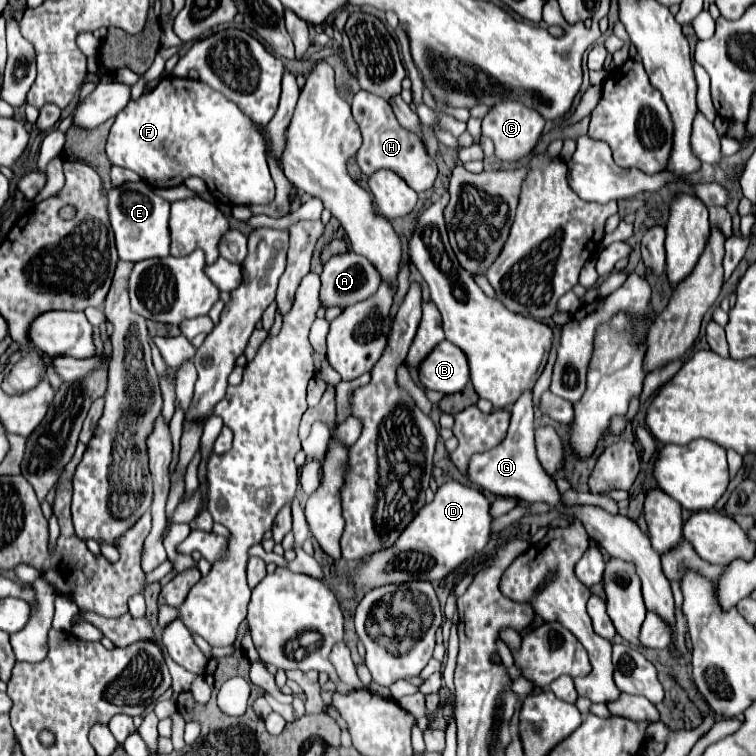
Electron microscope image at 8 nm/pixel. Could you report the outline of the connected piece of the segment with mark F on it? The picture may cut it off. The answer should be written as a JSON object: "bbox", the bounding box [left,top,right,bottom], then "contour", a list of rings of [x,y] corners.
{"bbox":[106,77,274,205],"contour":[[[164,77],[150,93],[130,101],[110,129],[106,155],[112,165],[138,173],[150,187],[176,187],[194,175],[200,177],[210,195],[224,205],[266,205],[274,199],[274,181],[266,163],[262,131],[238,109],[236,103],[198,79]]]}

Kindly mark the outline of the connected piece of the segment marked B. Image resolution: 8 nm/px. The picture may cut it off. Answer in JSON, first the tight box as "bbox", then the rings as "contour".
{"bbox":[418,341,470,393],"contour":[[[450,341],[438,343],[418,367],[418,385],[440,393],[458,393],[470,381],[466,355]]]}

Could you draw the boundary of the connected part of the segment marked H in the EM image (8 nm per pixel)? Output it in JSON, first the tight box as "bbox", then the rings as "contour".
{"bbox":[352,91,436,193],"contour":[[[358,91],[352,101],[352,115],[362,131],[362,147],[358,149],[358,165],[362,173],[372,175],[378,169],[392,169],[396,171],[416,193],[428,191],[434,185],[436,179],[436,161],[428,155],[424,143],[412,133],[400,127],[398,119],[392,113],[392,107],[386,99],[372,95],[368,91]]]}

